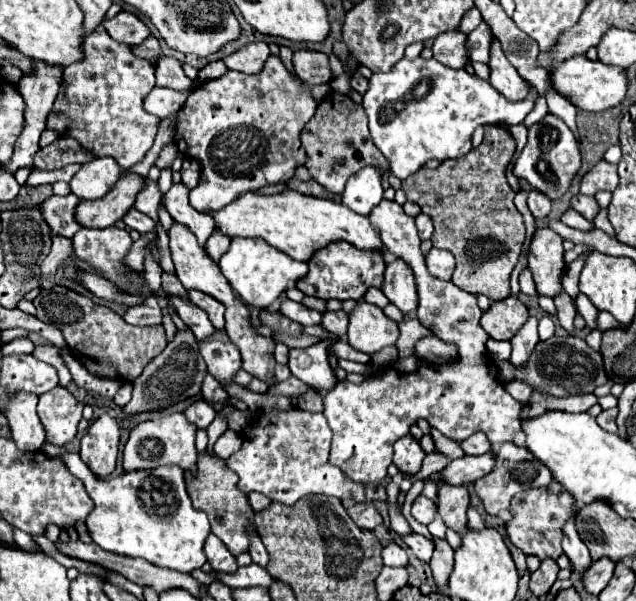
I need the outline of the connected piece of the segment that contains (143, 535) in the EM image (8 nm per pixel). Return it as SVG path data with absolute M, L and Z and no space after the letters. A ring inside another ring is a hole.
M43 444L43 452L49 456L61 456L63 462L67 462L71 474L83 480L87 494L95 504L91 516L87 516L87 528L93 542L103 550L121 556L145 558L155 566L171 568L177 572L191 572L203 566L203 542L209 536L211 526L207 514L203 510L197 510L187 496L183 470L179 470L179 466L133 470L123 472L115 478L99 480L83 464L79 454L67 452L65 448L47 450L47 444Z

